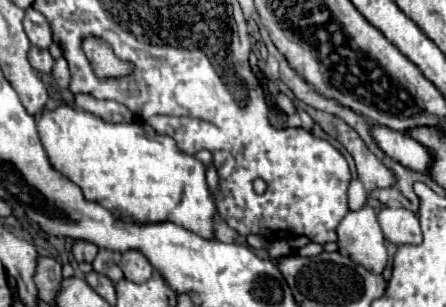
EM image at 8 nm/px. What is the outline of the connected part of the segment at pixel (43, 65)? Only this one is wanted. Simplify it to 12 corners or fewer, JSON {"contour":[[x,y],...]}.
{"contour":[[30,48],[28,60],[38,72],[50,74],[52,56],[48,50]]}

